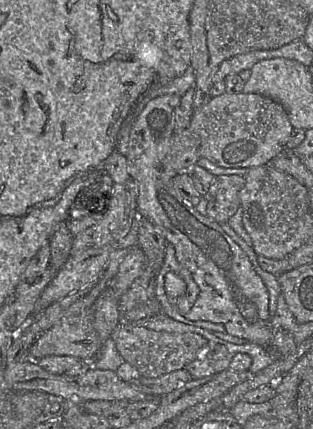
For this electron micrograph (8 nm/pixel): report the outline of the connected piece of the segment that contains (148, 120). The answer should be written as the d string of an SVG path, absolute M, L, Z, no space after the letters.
M166 94L150 99L134 117L130 133L125 137L118 133L116 151L126 157L130 177L137 184L137 212L174 246L177 261L190 272L199 288L198 297L185 317L220 324L232 336L271 348L269 293L247 254L219 223L198 213L172 186L168 155L174 135L174 110L180 97Z

